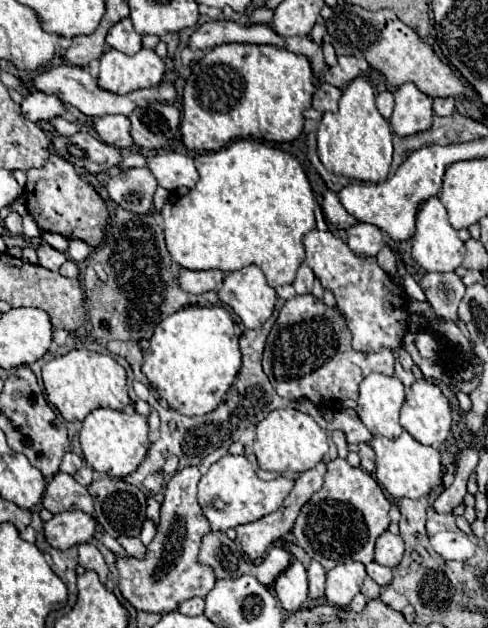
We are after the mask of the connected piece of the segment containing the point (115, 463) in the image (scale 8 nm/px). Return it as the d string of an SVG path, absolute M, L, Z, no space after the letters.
M96 409L82 421L80 445L84 453L84 461L98 473L108 473L112 477L126 477L134 473L148 455L148 423L146 417L132 411L112 411L112 409Z

